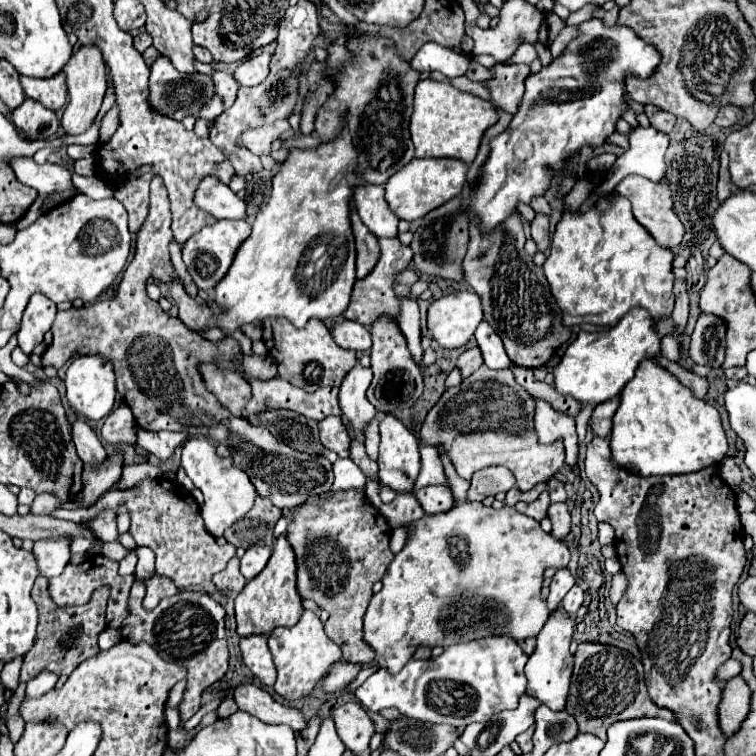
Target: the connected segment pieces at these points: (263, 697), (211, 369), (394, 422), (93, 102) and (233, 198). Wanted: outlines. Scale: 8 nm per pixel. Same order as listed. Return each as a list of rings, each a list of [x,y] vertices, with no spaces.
[[[250,683],[238,685],[234,691],[234,699],[240,711],[250,713],[264,723],[272,723],[272,725],[284,723],[284,725],[290,725],[296,733],[302,733],[306,729],[308,721],[300,709],[274,701],[272,695],[262,687],[256,687]]]
[[[202,363],[200,373],[206,381],[206,387],[216,395],[216,399],[232,413],[242,417],[244,407],[250,401],[250,383],[244,381],[238,373],[222,371],[212,363]]]
[[[394,415],[380,419],[380,453],[378,477],[382,485],[398,493],[408,493],[420,471],[420,447],[416,435]]]
[[[80,47],[80,51],[76,55],[72,55],[68,65],[64,67],[64,73],[66,73],[66,81],[68,81],[70,103],[64,107],[60,125],[66,135],[80,135],[92,127],[92,123],[100,111],[104,93],[106,93],[106,67],[102,61],[102,53],[96,47]]]
[[[202,177],[198,189],[194,191],[194,205],[210,213],[216,219],[244,219],[246,205],[244,201],[218,177]]]

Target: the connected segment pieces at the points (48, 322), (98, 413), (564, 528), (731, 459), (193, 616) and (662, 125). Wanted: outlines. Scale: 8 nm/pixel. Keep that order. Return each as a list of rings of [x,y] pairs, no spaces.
[[[40,293],[30,297],[18,331],[18,347],[26,355],[30,355],[32,349],[44,339],[44,333],[52,327],[54,317],[56,317],[56,303],[52,303],[46,295]]]
[[[80,355],[76,357],[70,367],[66,369],[66,397],[70,401],[70,407],[92,421],[100,421],[104,419],[116,401],[116,385],[114,385],[114,371],[112,365],[102,359],[102,357],[94,357],[94,355]]]
[[[552,503],[548,507],[548,519],[552,521],[552,535],[564,539],[570,533],[570,511],[566,503]]]
[[[726,455],[724,461],[720,463],[720,475],[726,481],[726,485],[730,487],[742,487],[744,479],[742,479],[742,469],[736,463],[734,455]]]
[[[138,581],[128,599],[128,617],[124,619],[120,633],[130,643],[146,641],[166,661],[174,661],[188,669],[186,693],[180,703],[180,725],[184,725],[198,709],[202,691],[214,681],[222,679],[228,669],[228,645],[224,635],[224,607],[204,591],[180,591],[168,599],[162,599],[154,611],[144,611],[140,601],[144,597],[144,585]]]
[[[646,105],[646,115],[648,115],[652,127],[656,127],[660,131],[666,131],[666,133],[670,133],[674,123],[676,123],[676,117],[672,113],[668,113],[664,109],[658,109],[656,105]]]

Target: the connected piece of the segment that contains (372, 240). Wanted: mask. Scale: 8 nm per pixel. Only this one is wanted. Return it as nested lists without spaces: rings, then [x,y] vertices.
[[[354,207],[350,211],[350,225],[352,225],[352,233],[356,239],[356,253],[358,253],[356,255],[356,277],[362,279],[370,273],[370,269],[378,261],[378,243],[376,243],[376,237],[366,229],[366,225],[362,225]]]

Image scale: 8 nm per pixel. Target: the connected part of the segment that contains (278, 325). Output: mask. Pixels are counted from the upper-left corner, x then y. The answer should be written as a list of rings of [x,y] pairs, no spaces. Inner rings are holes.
[[[284,317],[264,319],[262,321],[262,341],[264,341],[270,357],[278,365],[278,377],[286,379],[286,381],[290,381],[290,385],[306,389],[310,393],[314,393],[314,389],[320,389],[326,385],[340,387],[346,373],[358,361],[354,351],[350,351],[350,349],[346,351],[332,341],[330,329],[318,319],[310,319],[306,323],[306,327],[302,327],[302,329],[294,327]]]

